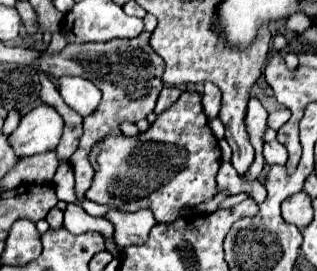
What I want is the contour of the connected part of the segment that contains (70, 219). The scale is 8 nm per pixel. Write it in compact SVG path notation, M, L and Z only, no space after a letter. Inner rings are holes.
M68 204L64 210L64 226L74 232L74 234L82 234L88 230L100 232L106 240L114 242L114 230L112 224L106 222L106 218L94 218L90 214L86 214L78 204Z

